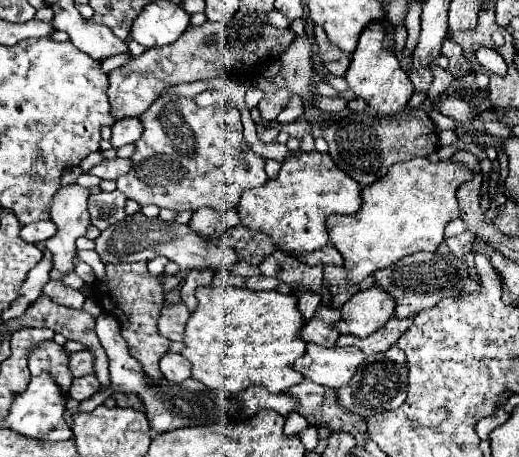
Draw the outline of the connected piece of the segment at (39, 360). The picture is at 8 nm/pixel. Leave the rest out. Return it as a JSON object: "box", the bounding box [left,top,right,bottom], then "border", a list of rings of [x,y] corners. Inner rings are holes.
{"box":[29,340,73,396],"border":[[[47,340],[43,344],[37,344],[29,354],[29,370],[33,376],[39,376],[41,372],[51,374],[53,380],[61,386],[61,392],[69,396],[67,390],[73,378],[67,368],[67,358],[69,354],[59,344],[55,344],[53,340]]]}

